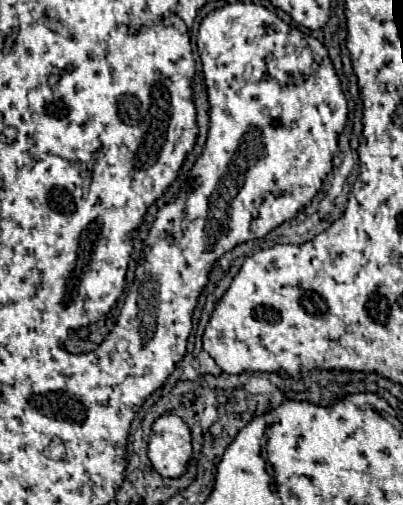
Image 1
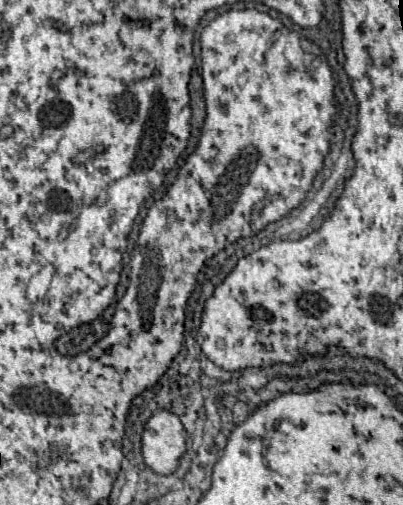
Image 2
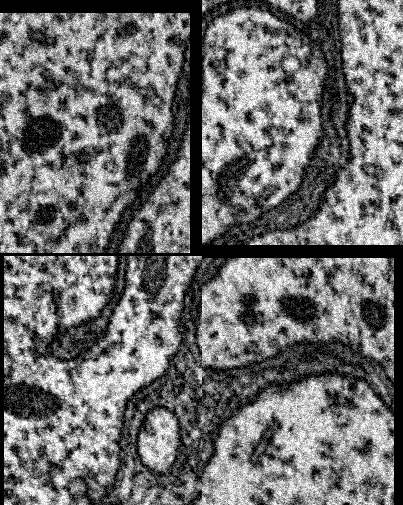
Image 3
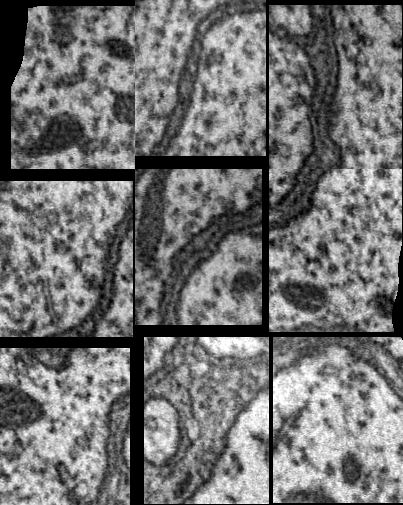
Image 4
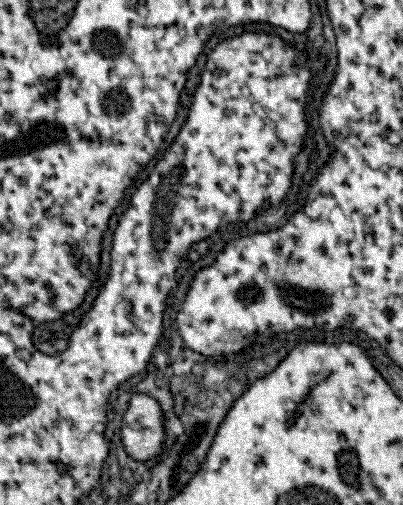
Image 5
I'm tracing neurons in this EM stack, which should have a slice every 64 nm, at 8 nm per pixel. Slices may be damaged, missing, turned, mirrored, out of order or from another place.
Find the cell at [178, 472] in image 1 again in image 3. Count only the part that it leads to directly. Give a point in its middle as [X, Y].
[159, 444]

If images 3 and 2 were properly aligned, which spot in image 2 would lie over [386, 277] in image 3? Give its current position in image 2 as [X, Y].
[395, 272]

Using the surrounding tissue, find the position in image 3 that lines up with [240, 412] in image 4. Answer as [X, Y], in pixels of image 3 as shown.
[222, 418]

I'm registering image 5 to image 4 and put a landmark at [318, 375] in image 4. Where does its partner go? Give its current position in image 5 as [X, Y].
[315, 377]

